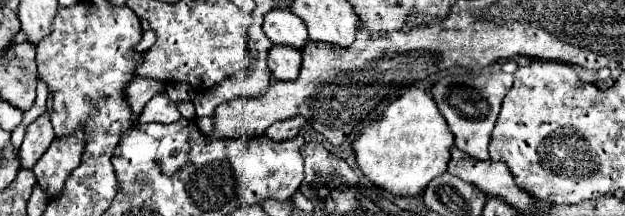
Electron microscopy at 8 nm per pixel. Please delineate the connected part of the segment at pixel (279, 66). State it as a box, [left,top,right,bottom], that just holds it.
[268,46,302,80]

